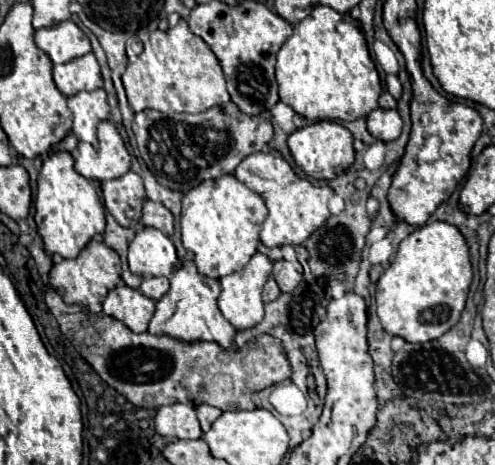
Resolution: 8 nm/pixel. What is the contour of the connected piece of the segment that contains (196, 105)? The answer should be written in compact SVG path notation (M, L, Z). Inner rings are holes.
M180 19L178 25L170 27L168 31L150 33L148 45L144 45L143 52L126 67L122 83L134 113L144 109L200 113L230 101L218 59L210 47L188 29L184 19Z

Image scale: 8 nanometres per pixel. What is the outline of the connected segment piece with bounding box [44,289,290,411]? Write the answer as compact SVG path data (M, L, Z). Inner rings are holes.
M44 289L46 305L56 317L60 331L70 339L70 343L76 347L76 351L92 365L92 369L120 395L124 395L130 403L144 409L158 409L162 405L172 403L186 403L186 405L200 405L208 403L222 411L238 411L238 409L254 409L256 405L250 401L250 393L260 391L264 387L270 387L278 381L284 381L290 377L290 363L286 359L284 347L278 339L272 335L260 335L246 343L240 351L238 349L222 349L218 343L198 341L198 343L184 343L172 337L156 337L150 333L132 333L124 323L118 319L112 319L104 313L88 315L86 309L80 305L66 305L60 295L54 289Z

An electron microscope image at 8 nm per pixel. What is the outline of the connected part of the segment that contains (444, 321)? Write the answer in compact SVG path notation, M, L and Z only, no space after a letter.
M444 221L422 225L400 243L394 261L388 265L388 269L382 273L382 277L376 283L378 319L384 331L402 337L408 343L426 343L438 339L460 319L460 313L466 305L466 297L470 291L470 283L472 283L472 265L470 265L468 245L462 233L454 225Z

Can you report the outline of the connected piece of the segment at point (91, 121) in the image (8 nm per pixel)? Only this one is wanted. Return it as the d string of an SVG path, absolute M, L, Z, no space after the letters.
M80 91L72 97L68 97L68 109L72 111L74 125L72 133L78 137L78 141L96 141L96 123L108 119L108 101L106 91Z

